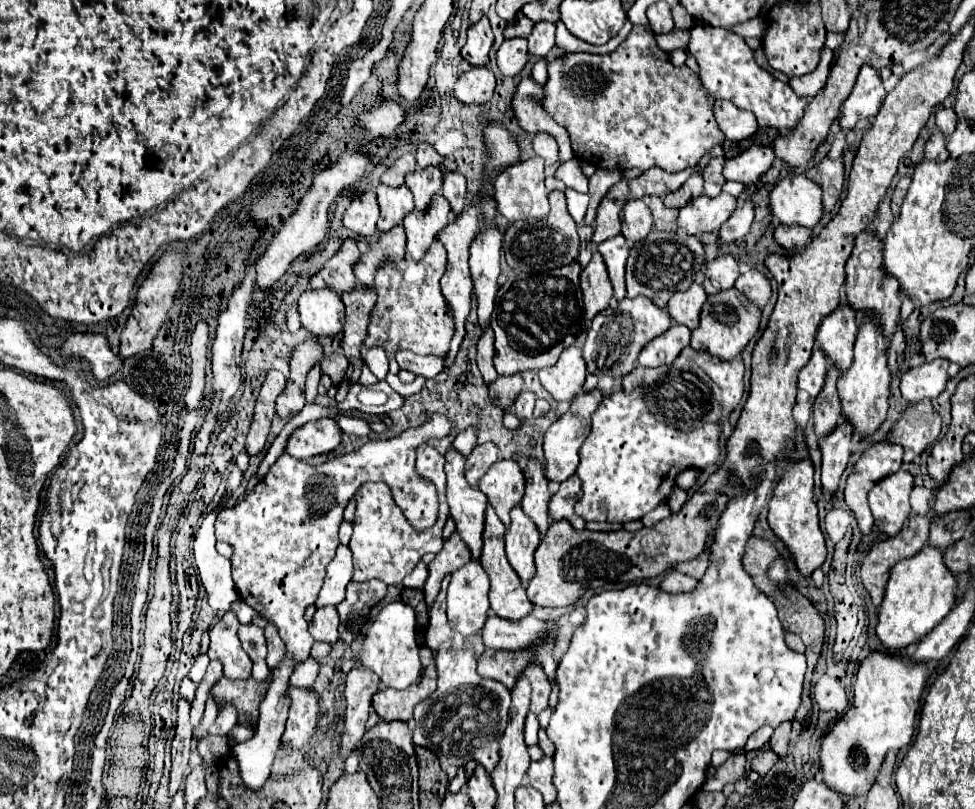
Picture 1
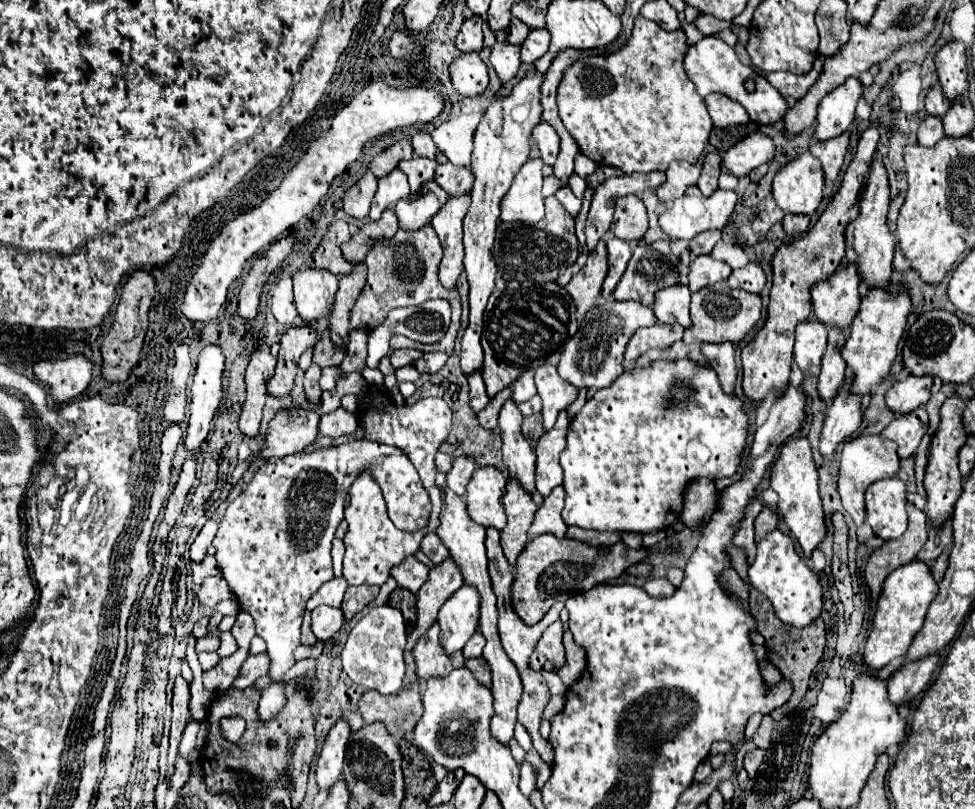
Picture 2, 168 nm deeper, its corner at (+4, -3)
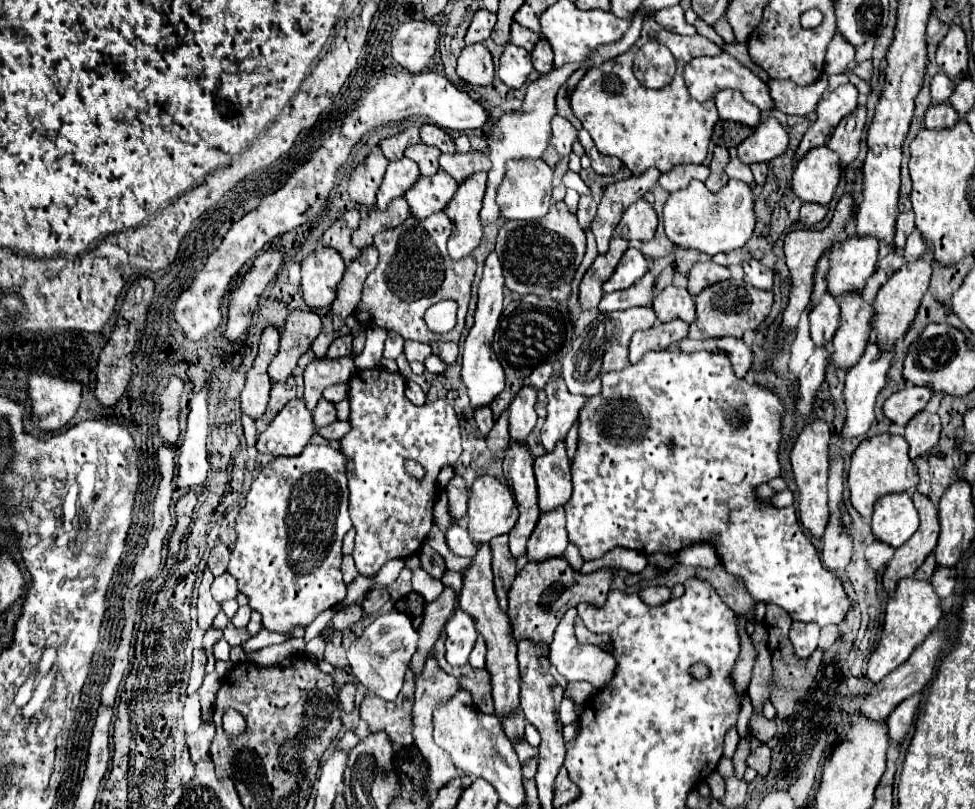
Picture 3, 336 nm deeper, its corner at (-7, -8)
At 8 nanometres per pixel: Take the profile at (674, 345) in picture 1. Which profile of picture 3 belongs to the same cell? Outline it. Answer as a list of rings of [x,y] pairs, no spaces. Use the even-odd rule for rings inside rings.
[[[673,320],[673,322],[655,322],[653,328],[635,332],[629,344],[629,360],[631,364],[637,364],[647,352],[659,352],[667,350],[671,344],[687,338],[689,334],[689,324],[683,320]]]

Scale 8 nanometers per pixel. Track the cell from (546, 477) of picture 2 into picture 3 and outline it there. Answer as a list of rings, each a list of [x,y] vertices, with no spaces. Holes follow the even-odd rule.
[[[559,440],[553,452],[547,452],[535,458],[535,478],[539,490],[539,508],[541,512],[549,512],[557,506],[563,506],[571,492],[571,472],[565,440]]]

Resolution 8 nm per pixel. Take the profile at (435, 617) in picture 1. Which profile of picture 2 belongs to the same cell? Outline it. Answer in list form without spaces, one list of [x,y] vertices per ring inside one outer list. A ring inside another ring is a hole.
[[[434,623],[412,649],[416,661],[416,675],[420,681],[428,681],[430,677],[444,677],[452,671],[450,657],[446,657],[446,653],[440,647],[438,633],[440,627],[438,623]]]

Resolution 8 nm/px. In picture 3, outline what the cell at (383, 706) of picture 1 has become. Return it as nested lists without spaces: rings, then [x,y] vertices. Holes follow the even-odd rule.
[[[367,696],[361,702],[361,718],[369,724],[371,732],[387,732],[393,744],[413,744],[413,712],[397,702],[385,702],[379,696]]]

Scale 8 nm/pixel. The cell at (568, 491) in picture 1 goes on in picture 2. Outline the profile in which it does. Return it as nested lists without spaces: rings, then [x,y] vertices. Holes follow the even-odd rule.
[[[556,487],[538,507],[534,515],[534,523],[530,527],[530,537],[538,537],[542,533],[552,533],[558,539],[566,535],[566,523],[560,517],[560,511],[564,507],[564,489]]]

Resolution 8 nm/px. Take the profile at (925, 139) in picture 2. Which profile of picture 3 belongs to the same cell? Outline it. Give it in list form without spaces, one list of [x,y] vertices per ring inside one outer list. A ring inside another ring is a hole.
[[[931,104],[925,114],[925,126],[931,130],[953,128],[957,124],[957,112],[953,112],[951,104]]]

